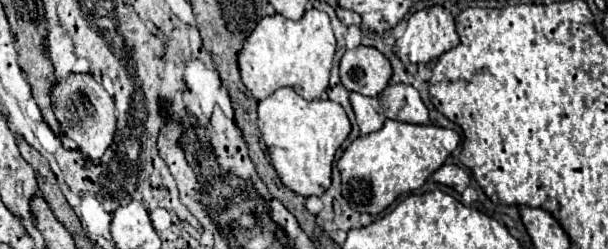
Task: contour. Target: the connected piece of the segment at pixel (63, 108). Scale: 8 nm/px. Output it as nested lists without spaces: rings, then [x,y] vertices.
[[[70,74],[66,82],[60,82],[52,88],[52,110],[60,122],[60,128],[66,138],[78,144],[78,152],[84,156],[84,164],[98,160],[116,132],[114,100],[104,90],[102,82],[94,80],[90,74]]]

